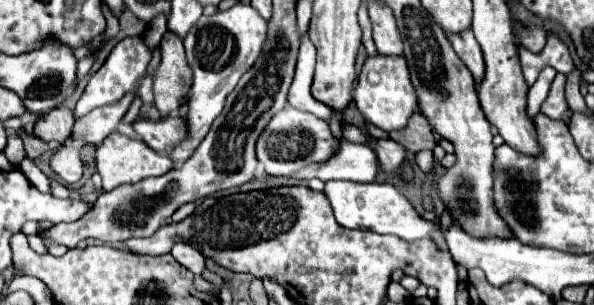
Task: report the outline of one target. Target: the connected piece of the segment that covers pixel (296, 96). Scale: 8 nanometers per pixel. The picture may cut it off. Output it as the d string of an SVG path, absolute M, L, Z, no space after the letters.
M307 35L301 37L301 51L299 51L299 59L297 59L297 69L295 69L295 77L293 77L293 83L291 83L291 89L289 89L289 97L287 101L299 109L299 111L309 111L313 115L317 115L319 119L325 119L325 121L331 121L335 111L313 99L311 95L311 83L313 83L313 67L315 67L315 47L313 43L309 41Z

